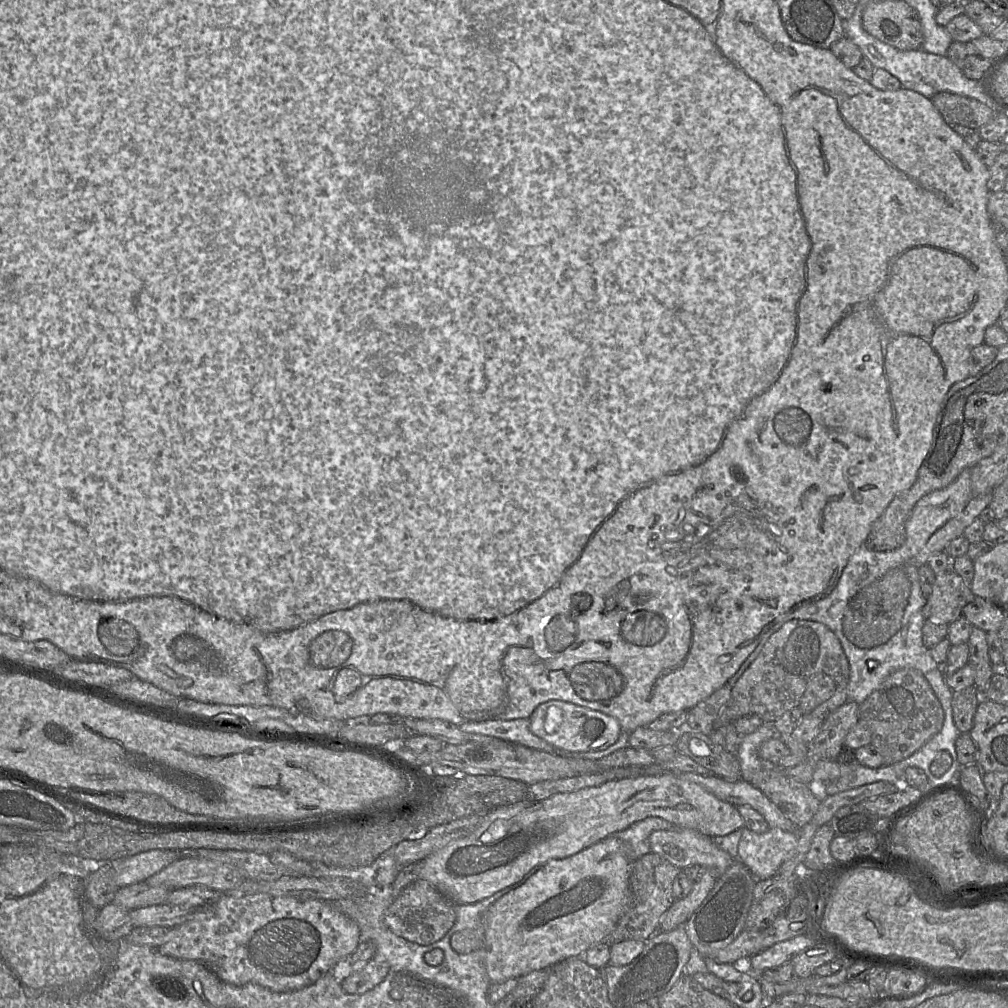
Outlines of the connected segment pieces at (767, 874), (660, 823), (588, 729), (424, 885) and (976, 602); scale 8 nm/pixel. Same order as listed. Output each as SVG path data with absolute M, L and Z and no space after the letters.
M744 827L725 836L711 838L719 848L728 852L734 859L739 859L756 880L766 880L777 874L786 856L796 847L798 830L789 832L780 828L769 828L764 833L756 833Z
M647 817L610 837L616 837L622 841L626 856L630 861L635 861L651 852L648 840L651 833L658 830L670 830L672 827L674 826L671 823L661 818Z
M558 700L540 704L529 720L533 734L555 748L569 752L604 750L617 741L622 731L618 720L611 716Z
M418 878L393 900L385 912L384 923L398 937L427 946L442 939L452 928L456 918L454 904L428 881Z
M976 596L963 608L962 616L974 627L990 632L999 631L1004 620L1004 613L1004 607Z

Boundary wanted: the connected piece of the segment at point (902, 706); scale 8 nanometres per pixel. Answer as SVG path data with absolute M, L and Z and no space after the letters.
M903 668L890 674L859 707L859 720L865 722L871 732L871 745L883 758L883 766L894 765L919 750L943 727L945 714L942 705L919 670Z

